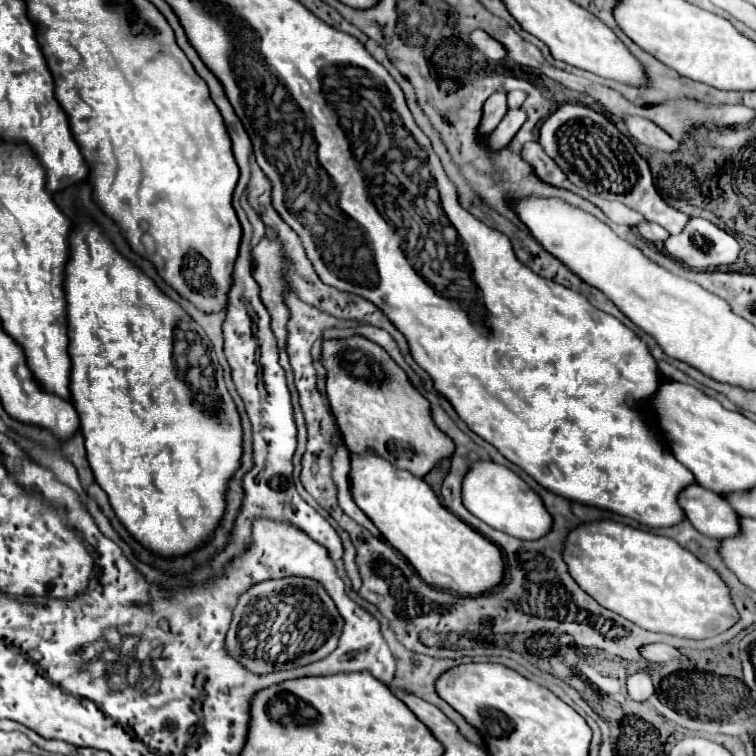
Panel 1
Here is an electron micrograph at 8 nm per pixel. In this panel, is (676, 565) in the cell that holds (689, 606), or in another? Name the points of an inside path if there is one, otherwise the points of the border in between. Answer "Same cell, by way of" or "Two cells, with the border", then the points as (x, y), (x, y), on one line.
Same cell, by way of (680, 586)

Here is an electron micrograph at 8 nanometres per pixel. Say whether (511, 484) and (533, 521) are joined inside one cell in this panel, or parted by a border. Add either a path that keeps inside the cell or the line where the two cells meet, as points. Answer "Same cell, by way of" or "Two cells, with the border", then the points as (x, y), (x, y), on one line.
Same cell, by way of (524, 503)

